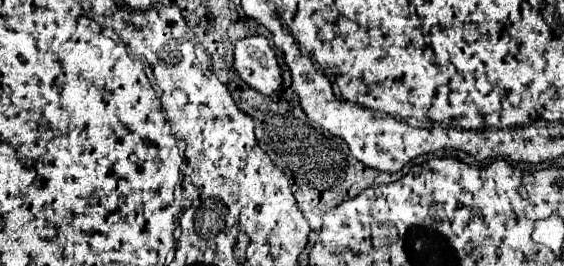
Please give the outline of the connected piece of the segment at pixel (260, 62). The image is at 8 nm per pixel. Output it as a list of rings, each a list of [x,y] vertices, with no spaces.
[[[249,36],[237,42],[235,70],[243,82],[261,94],[273,94],[283,82],[275,50],[263,36]]]

